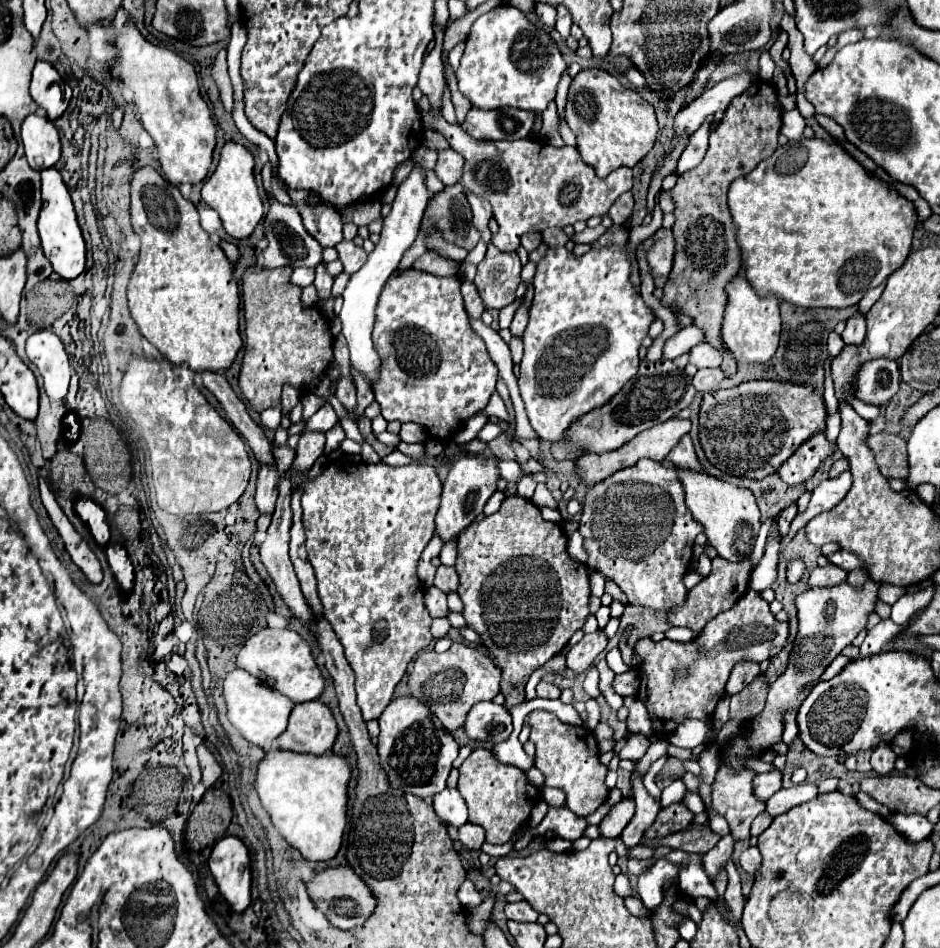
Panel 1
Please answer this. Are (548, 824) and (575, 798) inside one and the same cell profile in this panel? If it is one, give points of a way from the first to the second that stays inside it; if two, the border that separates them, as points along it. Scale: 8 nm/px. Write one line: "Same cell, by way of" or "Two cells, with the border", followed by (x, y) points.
Two cells, with the border (566, 806), (568, 807), (568, 809), (570, 809), (570, 811), (573, 811), (576, 815), (586, 818)

